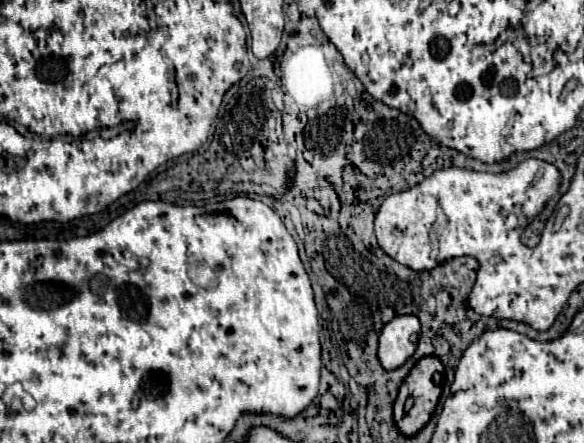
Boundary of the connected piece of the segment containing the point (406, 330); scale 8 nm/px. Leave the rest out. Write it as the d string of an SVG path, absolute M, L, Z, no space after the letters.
M397 316L379 336L377 356L385 370L401 368L415 352L419 340L419 320L415 316Z

